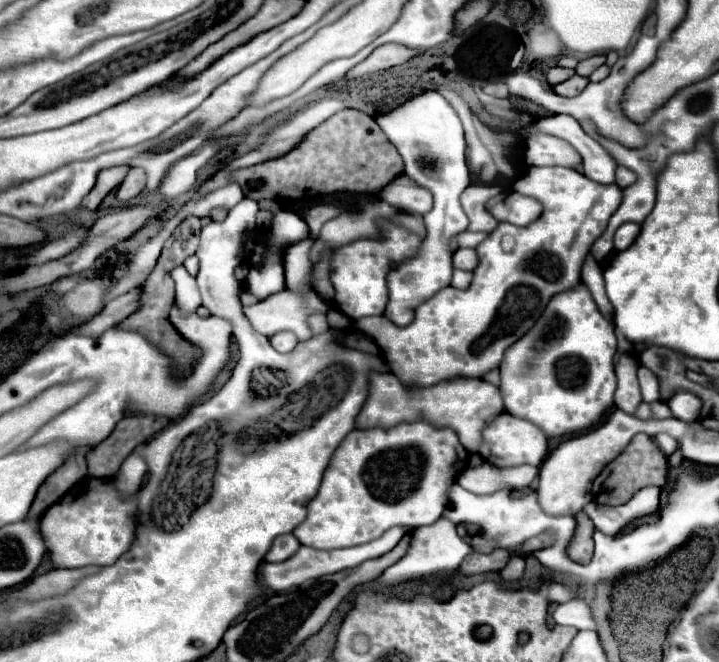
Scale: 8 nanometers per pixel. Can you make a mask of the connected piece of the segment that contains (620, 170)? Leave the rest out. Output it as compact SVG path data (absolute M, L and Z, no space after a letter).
M617 166L617 174L615 176L617 176L617 184L621 188L627 188L629 184L635 182L635 174L629 168L625 168L625 166Z

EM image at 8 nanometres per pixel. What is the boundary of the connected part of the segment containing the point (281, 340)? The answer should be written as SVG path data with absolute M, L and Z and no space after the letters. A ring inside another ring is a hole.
M279 332L271 338L271 346L277 350L277 352L291 352L297 344L297 336L293 332Z

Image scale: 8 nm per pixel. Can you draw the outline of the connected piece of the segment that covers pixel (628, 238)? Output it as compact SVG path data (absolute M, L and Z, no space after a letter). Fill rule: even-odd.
M627 222L627 224L621 224L619 228L617 228L617 232L615 232L615 238L613 238L613 244L615 244L615 250L619 252L619 250L625 250L625 248L629 248L631 244L633 244L633 240L637 238L637 234L639 234L639 224L635 224L635 222Z

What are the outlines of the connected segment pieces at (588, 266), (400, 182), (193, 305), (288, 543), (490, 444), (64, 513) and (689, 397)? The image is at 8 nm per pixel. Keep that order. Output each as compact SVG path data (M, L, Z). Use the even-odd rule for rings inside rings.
M591 254L585 258L581 280L591 290L591 294L595 298L601 314L613 324L613 306L609 306L609 298L605 298L605 286L603 286L603 278L601 278L601 266L599 266L599 262Z
M407 174L393 178L389 186L381 188L379 198L389 202L391 206L397 206L397 208L421 214L421 216L425 216L433 208L433 194L427 188L419 186Z
M185 266L173 268L175 280L175 304L183 316L193 314L201 306L201 296L195 284L195 278L185 270Z
M293 534L277 536L275 542L273 542L273 546L271 546L271 550L267 552L265 560L267 560L267 562L283 562L283 560L291 558L291 556L299 550L299 546L301 546L301 544L297 542L297 538L295 538Z
M501 412L497 418L493 418L493 422L489 422L489 426L485 426L481 436L483 436L483 440L479 446L479 454L483 460L487 460L493 466L501 466L501 468L521 466L521 464L539 466L547 454L547 436L531 422L511 416L509 412Z
M83 478L57 504L53 504L43 520L41 534L51 552L55 568L83 568L89 564L113 564L133 542L135 496L123 500L105 478Z
M677 392L669 402L669 408L675 418L681 418L683 422L692 422L697 420L699 410L702 408L702 402L691 392Z

